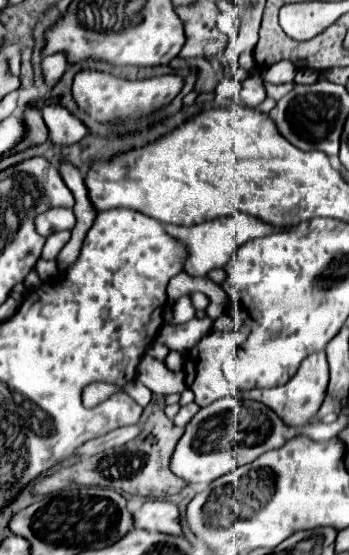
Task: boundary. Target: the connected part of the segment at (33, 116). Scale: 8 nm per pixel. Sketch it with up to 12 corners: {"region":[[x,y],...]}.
{"region":[[27,104],[23,110],[25,138],[27,148],[47,140],[49,130],[41,110]]}

